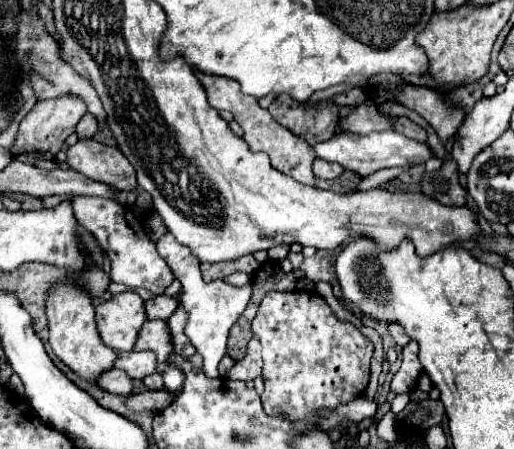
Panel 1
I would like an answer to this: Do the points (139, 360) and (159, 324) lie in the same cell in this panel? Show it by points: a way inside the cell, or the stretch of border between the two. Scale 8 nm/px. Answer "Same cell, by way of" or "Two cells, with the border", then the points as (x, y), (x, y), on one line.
Two cells, with the border (134, 350), (148, 350), (153, 351), (155, 354), (157, 354), (157, 358), (159, 361), (159, 367), (157, 368), (158, 371)

